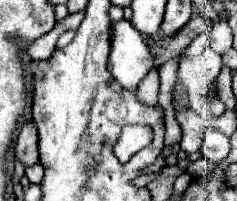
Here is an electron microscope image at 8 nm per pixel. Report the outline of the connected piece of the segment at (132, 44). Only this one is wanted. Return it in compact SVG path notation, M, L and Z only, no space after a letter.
M121 20L111 26L109 70L113 78L127 90L137 90L139 82L151 72L153 56L149 46L131 22Z

